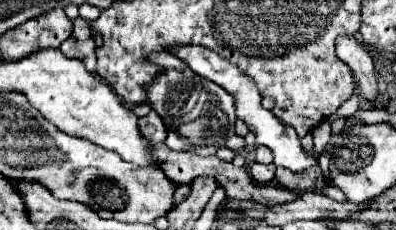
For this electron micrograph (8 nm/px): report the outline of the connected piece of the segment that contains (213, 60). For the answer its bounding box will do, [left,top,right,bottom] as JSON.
[172,46,318,174]

